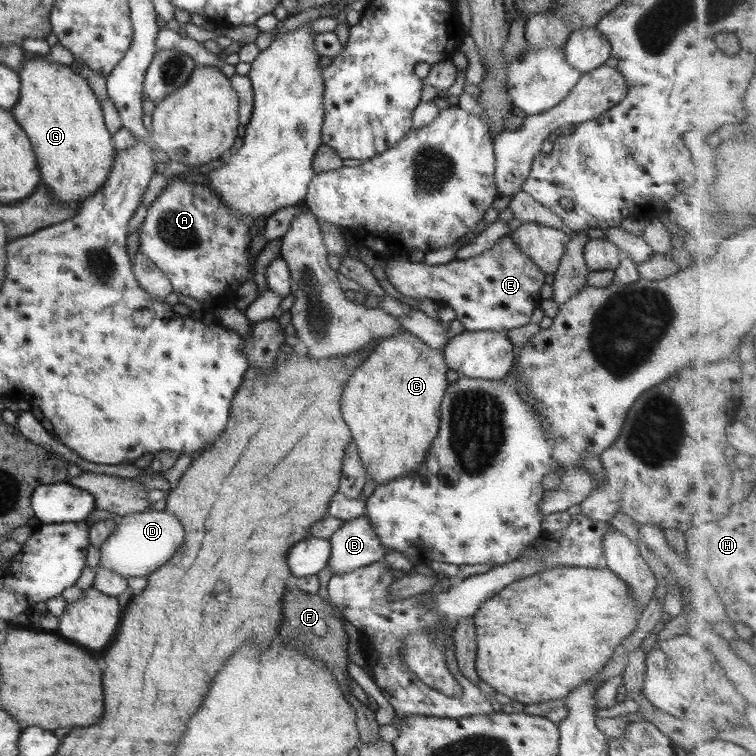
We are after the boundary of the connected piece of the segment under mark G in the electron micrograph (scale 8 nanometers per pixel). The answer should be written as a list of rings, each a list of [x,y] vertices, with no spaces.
[[[45,55],[44,58],[38,56],[32,60],[26,60],[26,62],[20,66],[20,70],[18,70],[18,77],[20,77],[20,98],[18,98],[18,102],[11,108],[10,112],[30,139],[32,150],[34,150],[34,154],[36,154],[38,168],[40,168],[42,178],[41,184],[44,184],[46,188],[48,188],[48,192],[52,194],[52,198],[56,198],[58,202],[84,202],[84,200],[94,196],[94,194],[104,186],[104,182],[106,182],[106,179],[110,174],[110,169],[112,168],[115,159],[113,135],[110,134],[108,128],[104,125],[101,108],[102,102],[94,95],[94,92],[88,85],[88,82],[86,82],[86,79],[76,74],[70,66],[54,62],[50,56]]]

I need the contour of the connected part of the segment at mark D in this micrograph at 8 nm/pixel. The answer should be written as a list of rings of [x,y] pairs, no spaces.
[[[154,508],[139,513],[128,514],[121,518],[116,530],[100,546],[99,566],[104,566],[122,578],[147,577],[156,568],[166,564],[178,546],[184,540],[184,530],[174,514],[168,510],[158,511]]]

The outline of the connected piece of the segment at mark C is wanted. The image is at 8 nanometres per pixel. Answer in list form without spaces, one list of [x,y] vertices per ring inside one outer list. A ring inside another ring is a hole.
[[[404,330],[396,336],[381,338],[374,350],[366,356],[366,362],[352,372],[342,393],[341,411],[348,424],[358,456],[376,486],[390,482],[394,478],[416,473],[424,464],[424,458],[438,434],[441,418],[441,404],[448,389],[446,366],[441,349],[430,348],[415,334]]]

